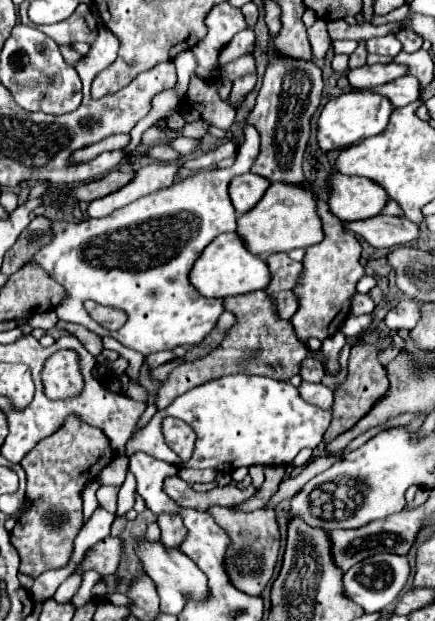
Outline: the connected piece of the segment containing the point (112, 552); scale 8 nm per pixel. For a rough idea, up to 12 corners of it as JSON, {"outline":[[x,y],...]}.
{"outline":[[120,538],[94,544],[76,568],[110,576],[122,554]]}

